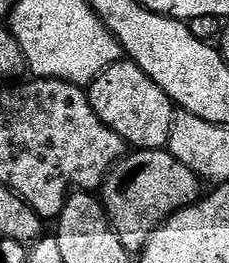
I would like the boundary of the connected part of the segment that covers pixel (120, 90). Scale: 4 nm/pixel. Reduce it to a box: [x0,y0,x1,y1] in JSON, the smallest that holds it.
[88,60,176,150]

